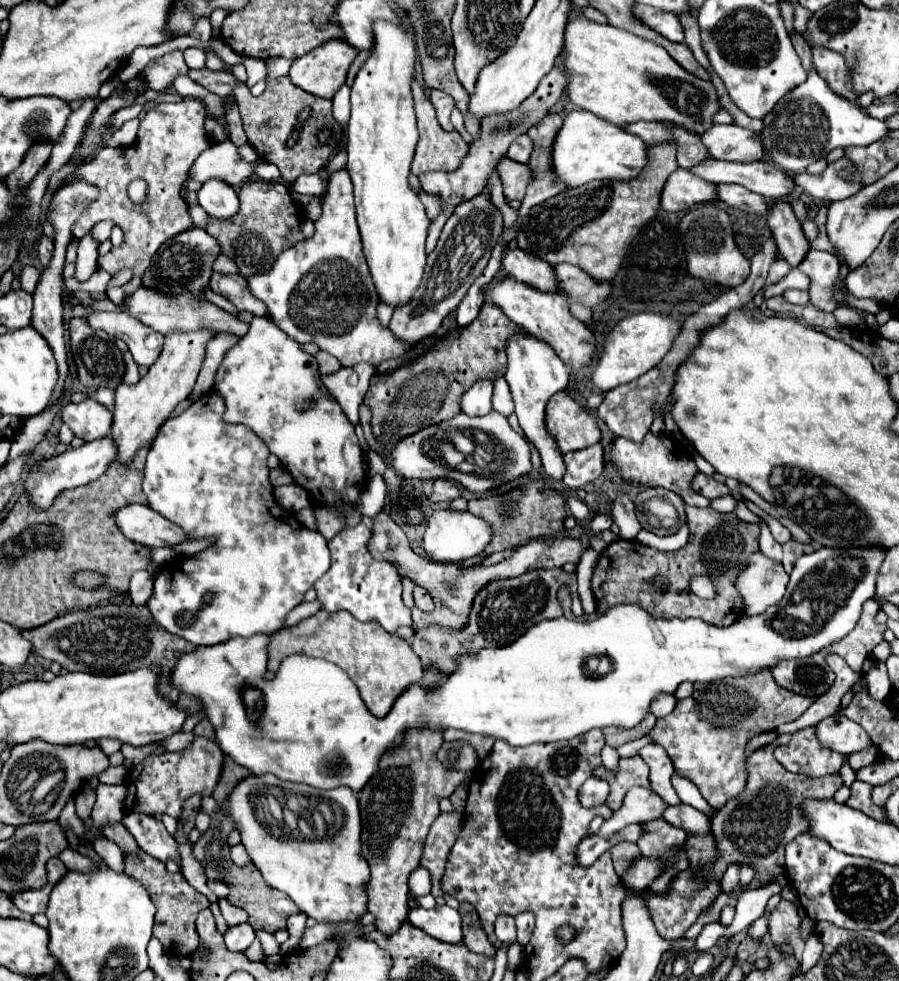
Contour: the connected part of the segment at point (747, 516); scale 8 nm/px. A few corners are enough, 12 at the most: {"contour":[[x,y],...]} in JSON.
{"contour":[[742,501],[734,513],[742,521],[761,526],[760,518]]}

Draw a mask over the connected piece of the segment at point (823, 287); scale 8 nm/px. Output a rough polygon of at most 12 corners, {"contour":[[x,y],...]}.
{"contour":[[809,249],[799,271],[811,279],[810,302],[833,311],[831,285],[841,265],[833,253]]}

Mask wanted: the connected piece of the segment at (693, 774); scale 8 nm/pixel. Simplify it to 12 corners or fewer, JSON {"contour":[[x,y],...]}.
{"contour":[[771,671],[695,683],[649,731],[717,809],[745,745],[815,701]]}

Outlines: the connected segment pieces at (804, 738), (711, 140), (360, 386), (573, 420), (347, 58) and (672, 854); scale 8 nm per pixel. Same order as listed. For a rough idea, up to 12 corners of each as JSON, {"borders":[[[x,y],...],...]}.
{"borders":[[[813,727],[793,733],[774,756],[807,777],[837,773],[843,755],[817,743]],[[713,125],[699,139],[713,159],[757,161],[759,135]],[[361,363],[321,375],[353,425],[375,367]],[[563,391],[545,427],[563,455],[601,439],[597,421]],[[329,39],[293,59],[291,81],[331,99],[357,49]],[[649,821],[637,841],[645,857],[661,857],[669,867],[649,887],[665,891],[669,879],[689,867],[681,849],[685,831]]]}

